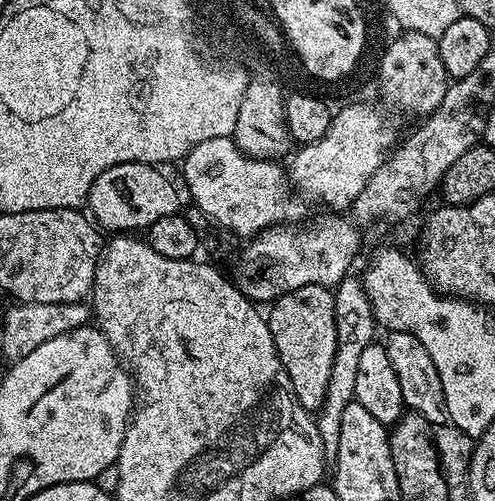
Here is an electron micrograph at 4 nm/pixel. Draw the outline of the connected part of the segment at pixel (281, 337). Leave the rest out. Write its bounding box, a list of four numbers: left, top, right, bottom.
[267,284,338,413]

